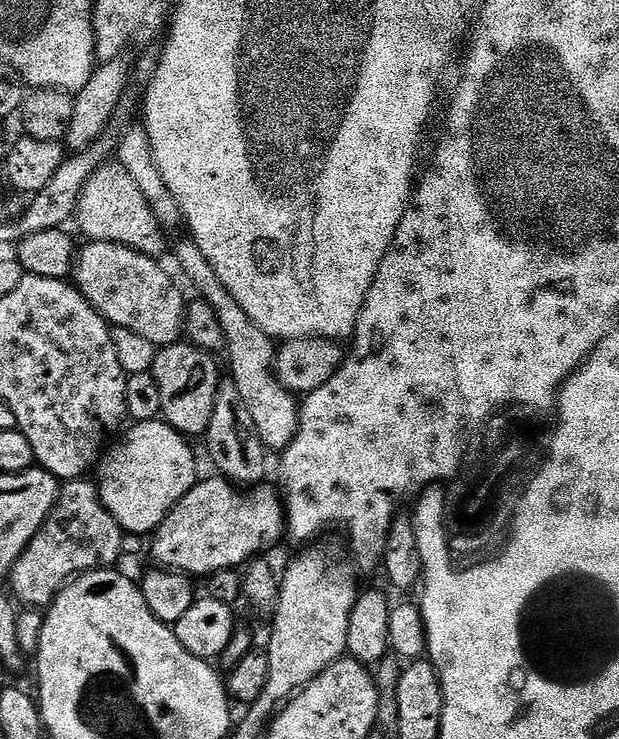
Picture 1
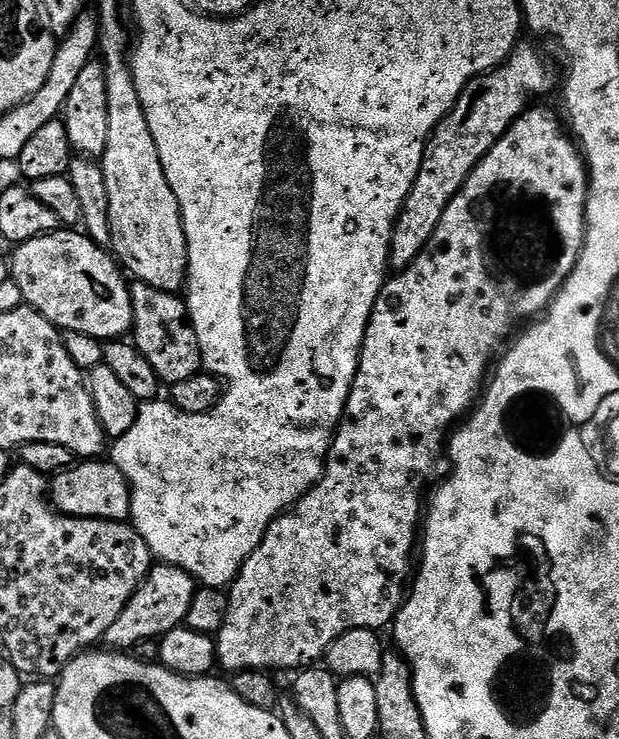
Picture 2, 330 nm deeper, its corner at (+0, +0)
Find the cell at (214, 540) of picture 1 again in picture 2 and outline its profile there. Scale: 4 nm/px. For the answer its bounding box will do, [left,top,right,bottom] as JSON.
[103,563,197,650]

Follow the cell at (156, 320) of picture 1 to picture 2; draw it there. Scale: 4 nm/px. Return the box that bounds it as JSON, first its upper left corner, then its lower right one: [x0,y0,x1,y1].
[10,230,132,342]

